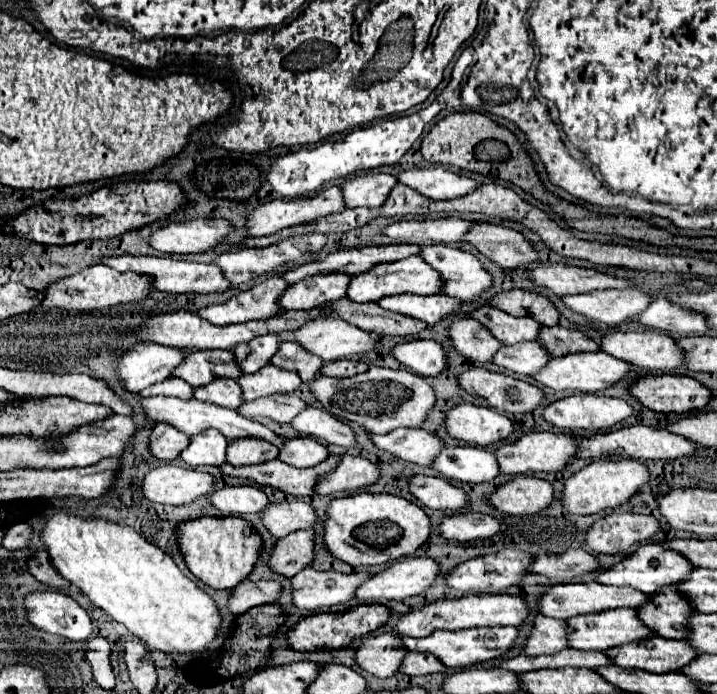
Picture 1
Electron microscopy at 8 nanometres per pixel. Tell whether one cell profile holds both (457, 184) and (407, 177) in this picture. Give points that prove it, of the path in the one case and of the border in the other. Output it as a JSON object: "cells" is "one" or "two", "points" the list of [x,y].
{"cells":"one","points":[[432,178]]}

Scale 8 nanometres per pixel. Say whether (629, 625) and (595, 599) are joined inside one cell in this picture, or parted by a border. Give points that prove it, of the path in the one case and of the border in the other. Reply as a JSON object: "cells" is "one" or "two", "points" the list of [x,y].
{"cells":"two","points":[[566,620],[575,618],[577,617],[577,615],[602,613],[603,611],[610,611],[611,609],[618,608],[631,608],[637,610]]}

